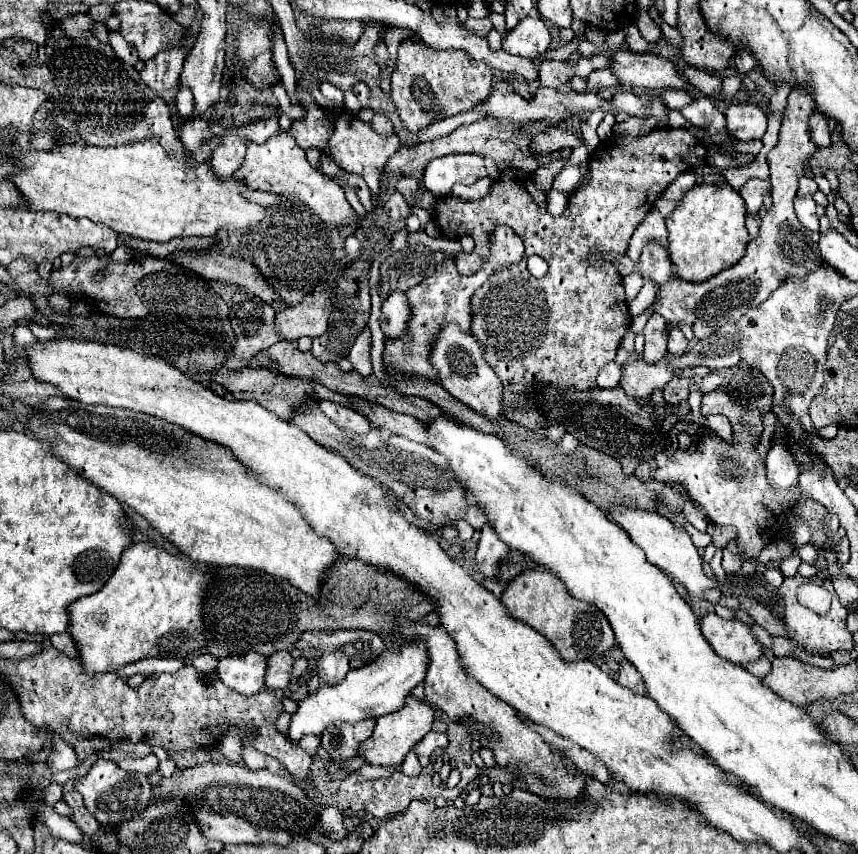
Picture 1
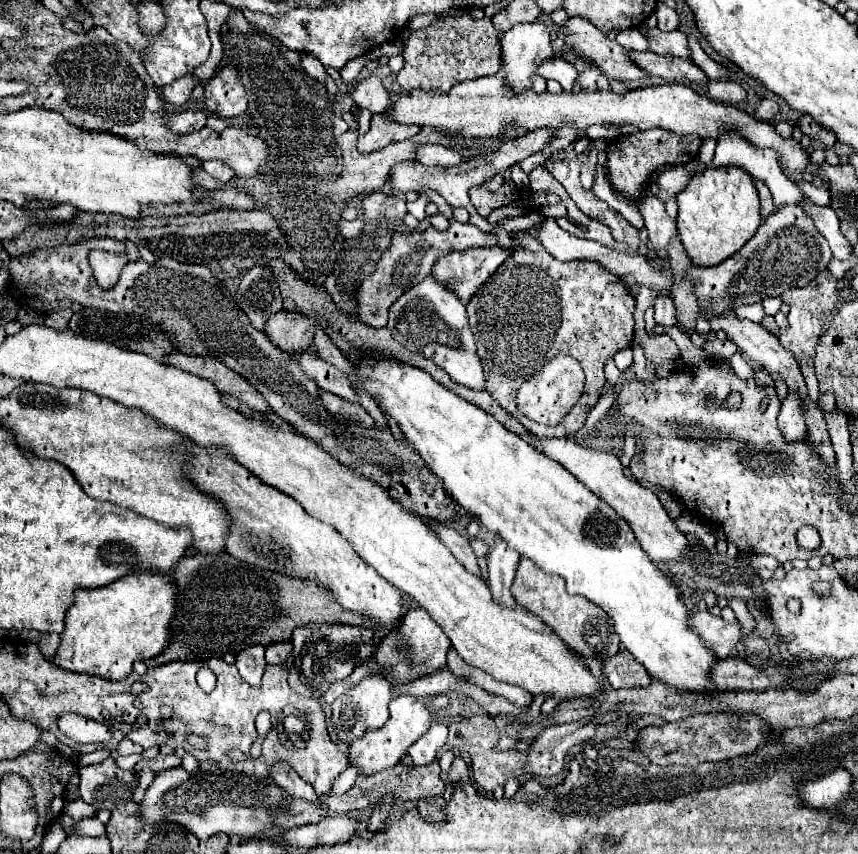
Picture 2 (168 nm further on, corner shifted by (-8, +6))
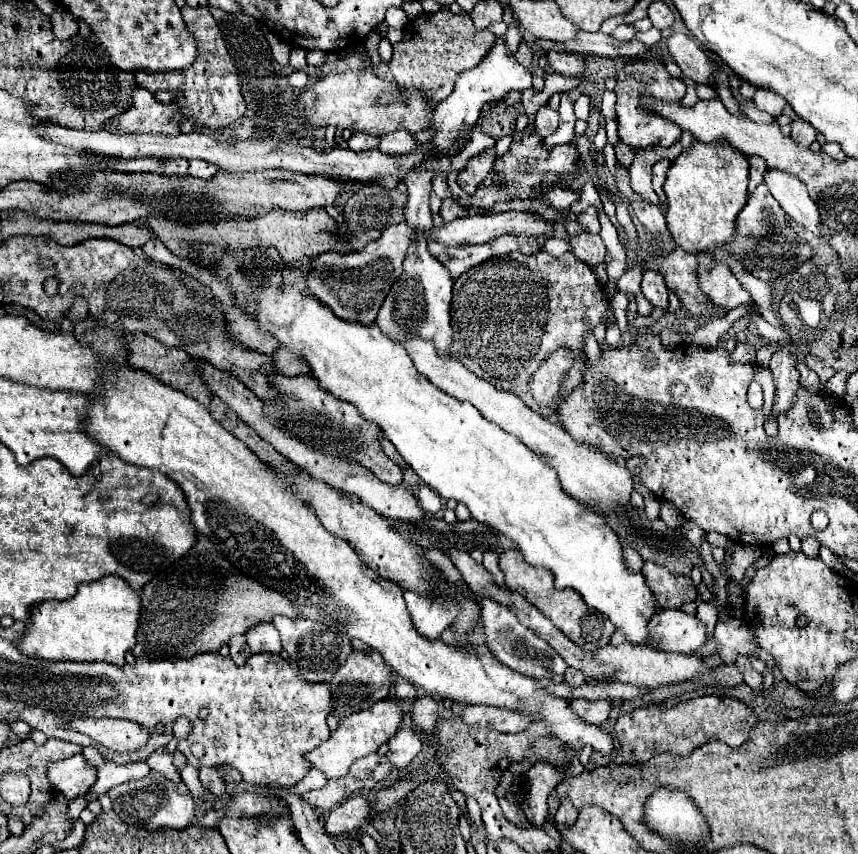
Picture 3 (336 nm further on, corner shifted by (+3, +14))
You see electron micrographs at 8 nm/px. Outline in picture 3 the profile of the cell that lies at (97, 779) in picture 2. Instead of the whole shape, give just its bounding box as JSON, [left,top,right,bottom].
[47,754,97,800]

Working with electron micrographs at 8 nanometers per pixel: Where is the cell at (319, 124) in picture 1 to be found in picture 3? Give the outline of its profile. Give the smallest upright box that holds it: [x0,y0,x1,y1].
[347,132,379,152]

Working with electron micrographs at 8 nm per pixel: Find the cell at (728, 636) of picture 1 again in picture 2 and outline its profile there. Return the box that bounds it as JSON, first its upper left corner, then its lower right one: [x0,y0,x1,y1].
[688,610,740,658]

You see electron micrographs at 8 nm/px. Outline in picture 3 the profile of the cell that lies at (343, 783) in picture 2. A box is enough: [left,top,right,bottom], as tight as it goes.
[293,768,329,794]

